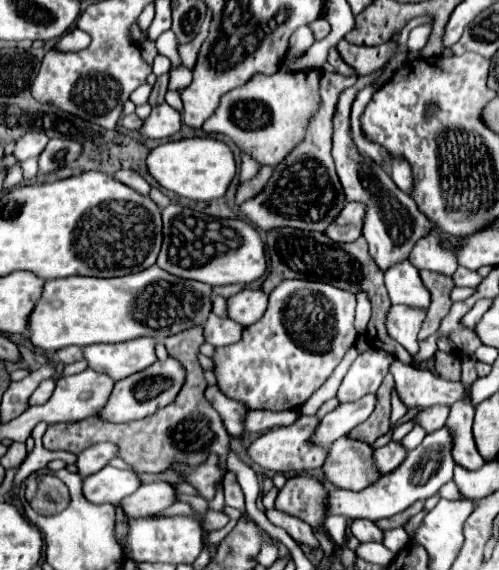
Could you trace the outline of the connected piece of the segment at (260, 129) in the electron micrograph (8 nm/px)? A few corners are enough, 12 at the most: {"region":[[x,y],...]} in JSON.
{"region":[[320,72],[256,74],[204,122],[278,166],[320,108]]}

